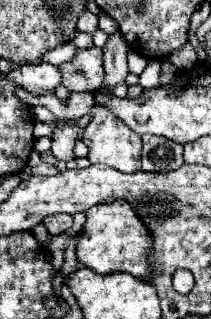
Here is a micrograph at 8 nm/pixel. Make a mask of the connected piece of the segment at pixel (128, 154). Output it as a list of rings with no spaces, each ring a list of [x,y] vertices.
[[[94,105],[90,111],[92,119],[90,123],[84,127],[84,137],[82,141],[88,147],[88,159],[90,163],[102,163],[108,167],[114,167],[122,173],[136,173],[140,171],[140,151],[142,151],[142,141],[140,137],[128,129],[124,123],[120,123],[120,119],[104,105]]]

